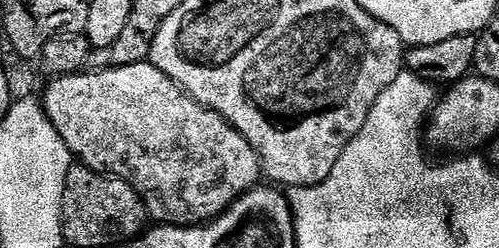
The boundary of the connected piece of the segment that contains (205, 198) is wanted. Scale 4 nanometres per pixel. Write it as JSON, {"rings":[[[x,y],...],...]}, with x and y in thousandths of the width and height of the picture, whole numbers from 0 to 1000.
{"rings":[[[303,246],[253,262],[251,270],[224,262],[218,274],[218,286],[178,282],[174,294],[158,302],[124,302],[106,315],[98,331],[104,339],[88,367],[84,427],[88,452],[96,464],[96,480],[108,504],[108,520],[120,540],[124,569],[136,589],[146,629],[166,669],[178,673],[182,690],[196,690],[202,706],[230,710],[230,718],[259,738],[279,778],[281,806],[289,819],[289,839],[297,847],[297,863],[307,887],[313,883],[311,895],[315,903],[341,915],[399,915],[421,899],[437,871],[449,863],[449,847],[471,802],[481,802],[523,734],[521,637],[501,585],[501,569],[493,569],[493,552],[485,552],[485,536],[477,536],[477,520],[463,512],[437,452],[423,448],[417,431],[407,431],[399,407],[385,395],[383,383],[375,383],[347,319],[333,310],[333,294],[325,294],[325,278],[317,278]]]}

